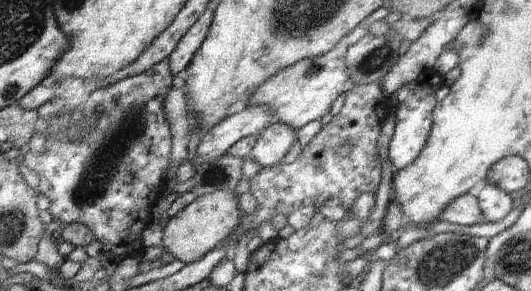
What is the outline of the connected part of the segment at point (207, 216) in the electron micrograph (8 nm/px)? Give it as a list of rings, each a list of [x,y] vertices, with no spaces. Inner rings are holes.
[[[216,190],[198,196],[196,201],[192,201],[176,217],[165,222],[162,246],[174,257],[176,266],[200,261],[216,250],[220,243],[229,239],[239,227],[242,215],[238,207],[238,195],[230,190]]]

